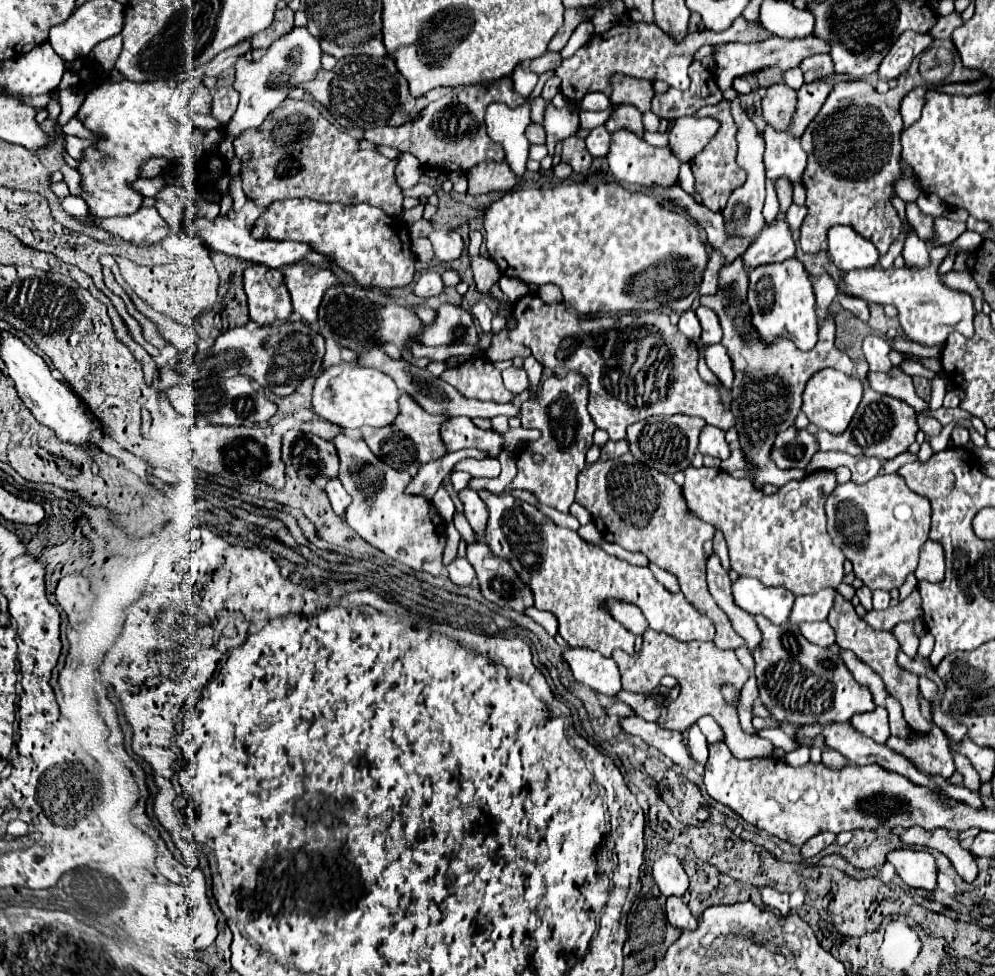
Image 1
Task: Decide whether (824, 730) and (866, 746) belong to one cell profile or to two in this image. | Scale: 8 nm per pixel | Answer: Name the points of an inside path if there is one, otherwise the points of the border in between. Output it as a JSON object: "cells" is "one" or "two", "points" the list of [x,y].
{"cells":"one","points":[[831,736]]}

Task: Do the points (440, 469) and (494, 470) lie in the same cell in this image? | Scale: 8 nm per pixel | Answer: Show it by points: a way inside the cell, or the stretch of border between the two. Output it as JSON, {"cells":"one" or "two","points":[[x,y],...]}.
{"cells":"two","points":[[453,472],[454,466],[458,462],[460,462],[460,460],[466,458],[484,459],[490,456]]}

